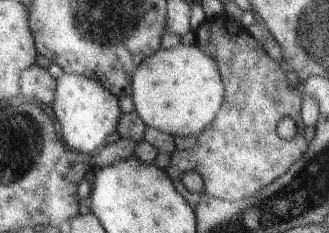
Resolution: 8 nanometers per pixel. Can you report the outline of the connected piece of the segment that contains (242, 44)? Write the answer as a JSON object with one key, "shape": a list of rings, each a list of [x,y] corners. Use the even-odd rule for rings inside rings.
{"shape":[[[224,16],[206,19],[198,28],[196,36],[196,46],[204,54],[214,58],[222,84],[226,88],[226,96],[210,128],[197,135],[197,144],[188,151],[175,150],[170,165],[165,169],[178,194],[184,196],[192,208],[202,200],[202,194],[184,190],[178,174],[196,170],[204,180],[204,194],[236,202],[256,194],[278,179],[278,176],[285,174],[307,150],[305,126],[301,118],[303,94],[298,88],[289,86],[286,82],[288,76],[268,56],[264,47],[251,36],[247,28]],[[292,106],[298,132],[294,139],[284,141],[278,136],[276,126],[282,116],[292,117]]]}

